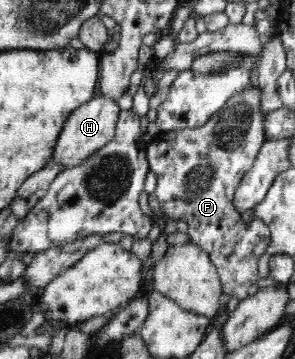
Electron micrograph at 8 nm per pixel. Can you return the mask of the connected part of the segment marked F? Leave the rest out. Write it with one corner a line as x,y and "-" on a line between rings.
248,87
236,95
232,95
230,99
221,107
220,110
216,111
214,115
204,124
202,127
197,127
194,129
184,128
176,131
167,131
160,133
158,136
154,137
150,143
147,143
146,158
149,161
149,168
154,171
157,175
157,184
155,187
154,195
158,198
160,202
160,209
163,213
168,215
170,219
174,221
186,221
188,223
188,236
190,236
190,244
194,244
200,247
200,250
206,252
210,255
210,262
216,266
218,270
218,276
220,276
220,282
222,283
223,293
231,295
232,298
238,300
244,300
252,295
255,295
259,290
258,280
260,280
258,263
262,254
265,253
265,250
269,247
270,244
270,235
268,235
268,227
260,227
260,223
252,223
252,227
248,227
248,223
242,221
240,218
240,212
235,208
233,204
233,199
235,196
235,191
240,185
241,179
244,177
244,174
252,167
255,157
258,155
262,144
267,141
265,139
265,125
264,119
265,115
261,112
259,106
259,97
260,90
259,87
252,88

